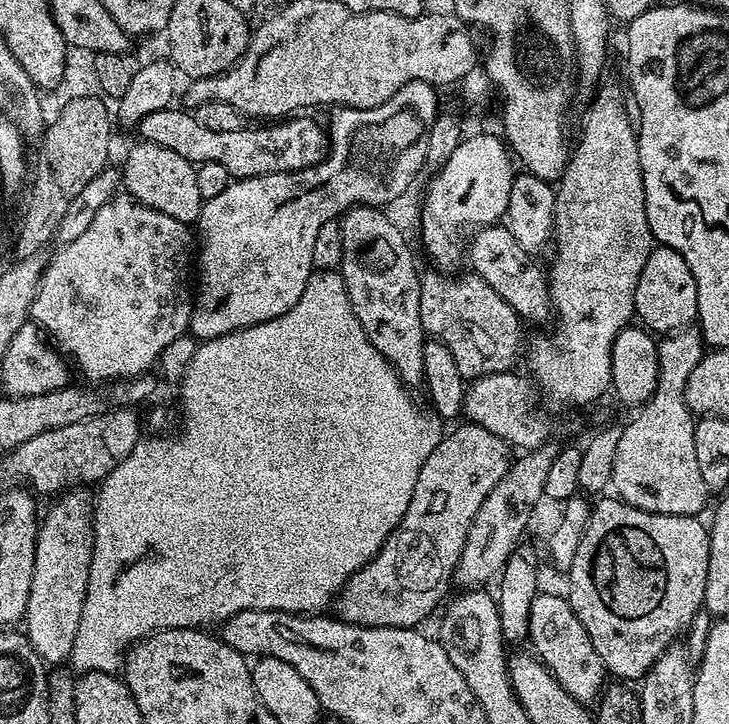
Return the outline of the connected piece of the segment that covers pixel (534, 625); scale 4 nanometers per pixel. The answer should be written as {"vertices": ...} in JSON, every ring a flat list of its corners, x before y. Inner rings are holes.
{"vertices":[[537,593,531,604,527,637,529,643,532,642,533,653,551,670,556,681,571,697,585,706,599,699,608,678,607,668,598,657,586,628,563,595]]}

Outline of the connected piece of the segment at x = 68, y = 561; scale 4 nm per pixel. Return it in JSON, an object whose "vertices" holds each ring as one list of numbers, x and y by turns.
{"vertices":[[81,490,61,492,51,502,52,509,43,513,42,523,36,530,34,550,34,578,30,578,30,602,26,602,23,631,45,665,63,665,74,650,74,638,82,622,82,602,86,602,86,586,92,561,92,509,93,501]]}

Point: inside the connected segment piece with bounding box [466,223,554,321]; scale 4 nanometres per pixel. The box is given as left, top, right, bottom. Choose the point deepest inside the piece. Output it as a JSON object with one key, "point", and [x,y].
{"point":[496,257]}

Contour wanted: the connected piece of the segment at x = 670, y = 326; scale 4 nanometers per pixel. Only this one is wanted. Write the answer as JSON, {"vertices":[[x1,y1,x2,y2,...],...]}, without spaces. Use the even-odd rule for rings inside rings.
{"vertices":[[653,247,650,258,646,258,646,266,642,266,642,274,638,274,634,306,639,323,652,334,677,332,696,320,698,286,694,282,694,274,690,274,690,266,686,266,686,258,682,258,678,250]]}

